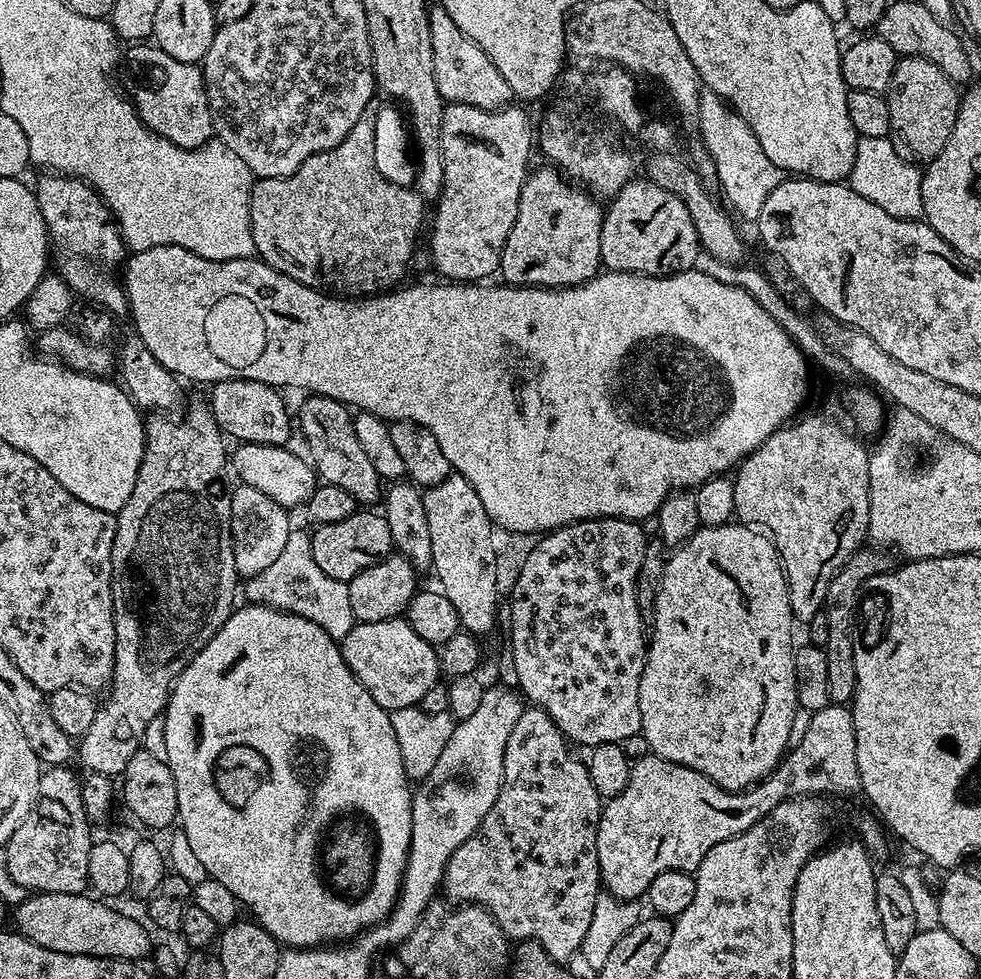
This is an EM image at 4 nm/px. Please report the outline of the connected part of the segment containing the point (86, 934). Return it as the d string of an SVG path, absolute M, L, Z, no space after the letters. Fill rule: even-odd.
M38 892L15 905L15 931L46 950L75 956L105 956L108 960L140 962L152 952L154 940L148 937L149 929L132 916L111 908L111 903L101 902L88 894L58 894ZM104 903L104 904L99 904ZM148 931L148 932L147 932Z

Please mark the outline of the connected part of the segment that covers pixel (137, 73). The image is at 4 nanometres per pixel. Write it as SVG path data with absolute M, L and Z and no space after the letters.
M148 42L133 43L130 49L132 81L126 92L148 129L183 148L201 148L213 139L212 111L204 89L203 71L197 65L170 58L170 54Z

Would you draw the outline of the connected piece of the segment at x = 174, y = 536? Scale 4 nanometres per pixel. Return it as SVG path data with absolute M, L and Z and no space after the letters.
M196 404L181 420L171 420L168 414L152 414L147 417L144 426L144 457L138 466L138 478L134 482L134 490L130 498L126 498L126 506L115 513L116 533L114 534L114 546L112 547L112 617L114 618L114 670L112 682L107 689L108 697L96 709L94 723L90 730L79 737L78 760L85 764L88 772L101 772L103 776L119 777L134 758L136 752L141 751L144 735L152 723L161 719L162 713L168 707L168 699L176 686L177 678L182 670L196 655L222 630L222 626L233 619L232 607L236 604L236 592L238 596L238 577L234 566L234 546L232 545L232 511L230 510L230 487L224 481L224 471L230 468L230 448L227 448L226 437L221 432L218 422L212 417L211 407Z

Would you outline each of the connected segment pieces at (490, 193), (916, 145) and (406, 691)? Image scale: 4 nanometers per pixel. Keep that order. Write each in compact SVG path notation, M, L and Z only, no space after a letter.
M448 104L444 109L444 113L442 114L442 134L440 135L440 145L442 146L442 158L444 159L444 185L442 186L442 190L440 191L440 195L438 197L438 201L436 203L436 218L431 219L430 228L432 224L432 264L437 268L438 271L441 272L443 279L448 282L484 282L489 278L488 276L496 276L500 270L500 263L502 262L502 250L506 246L506 238L510 238L510 230L514 230L514 222L518 218L518 202L520 201L520 195L522 194L522 186L524 185L525 180L528 178L528 174L530 171L530 165L528 165L528 159L532 156L532 148L534 152L534 124L531 124L528 121L528 116L523 112L522 109L516 108L520 106L509 106L507 108L500 108L497 112L491 112L490 110L478 110L478 106L466 106L465 104Z
M906 56L896 61L886 99L890 114L890 139L894 150L898 150L898 158L917 166L927 166L931 160L938 158L960 113L962 96L951 78L926 58Z
M407 619L382 622L356 622L343 640L339 641L340 653L350 666L354 678L389 713L399 708L415 708L422 694L430 690L442 676L437 649L426 638L418 638Z

